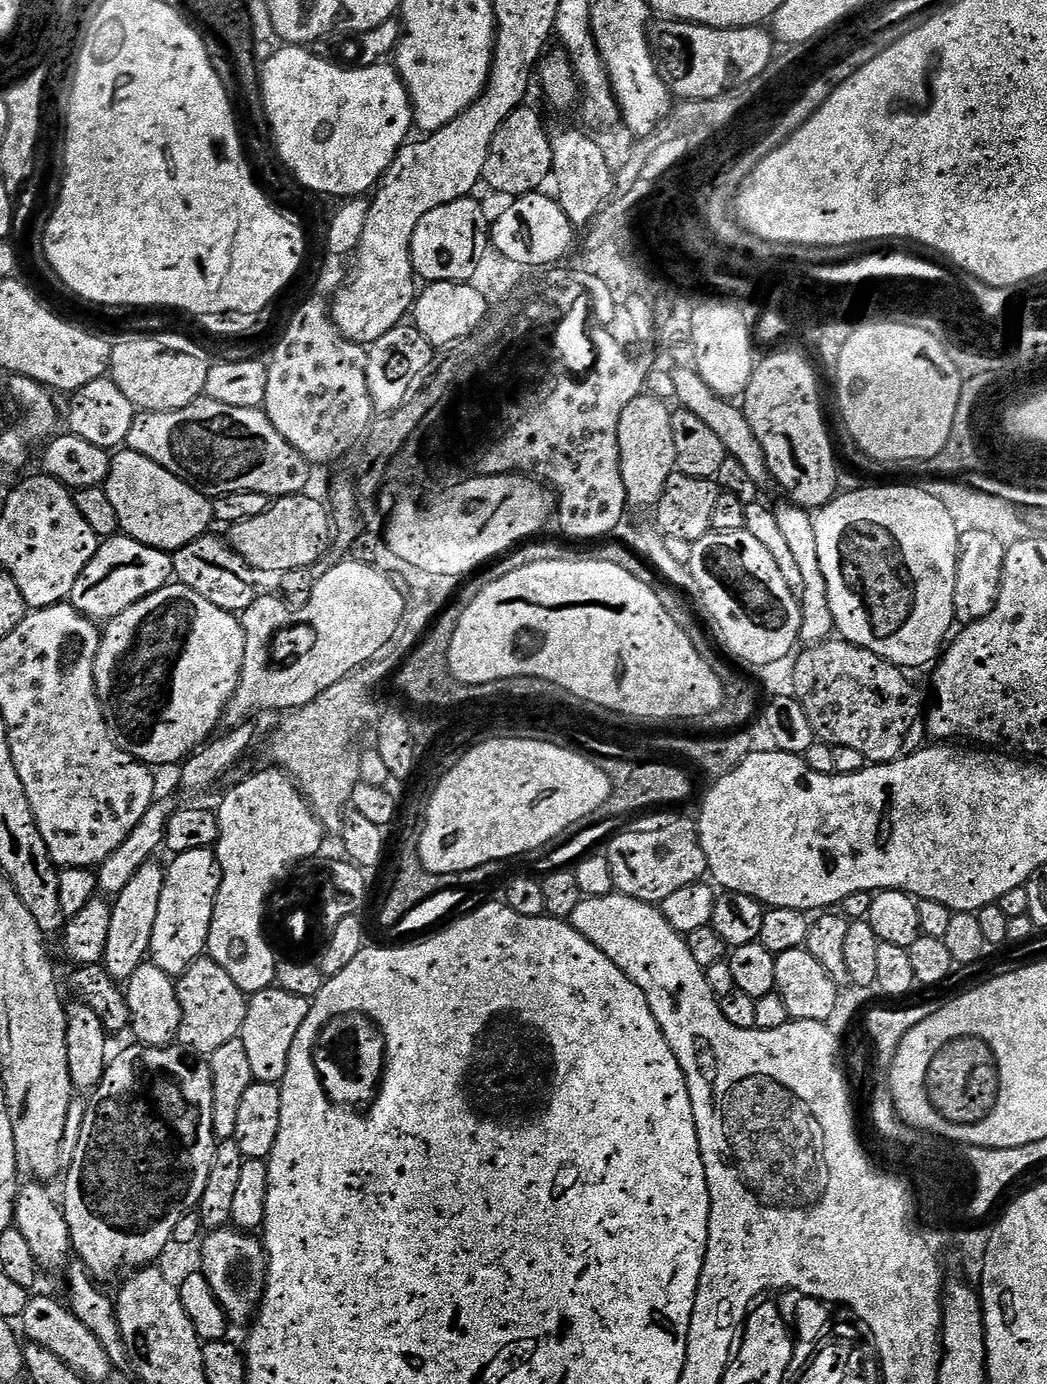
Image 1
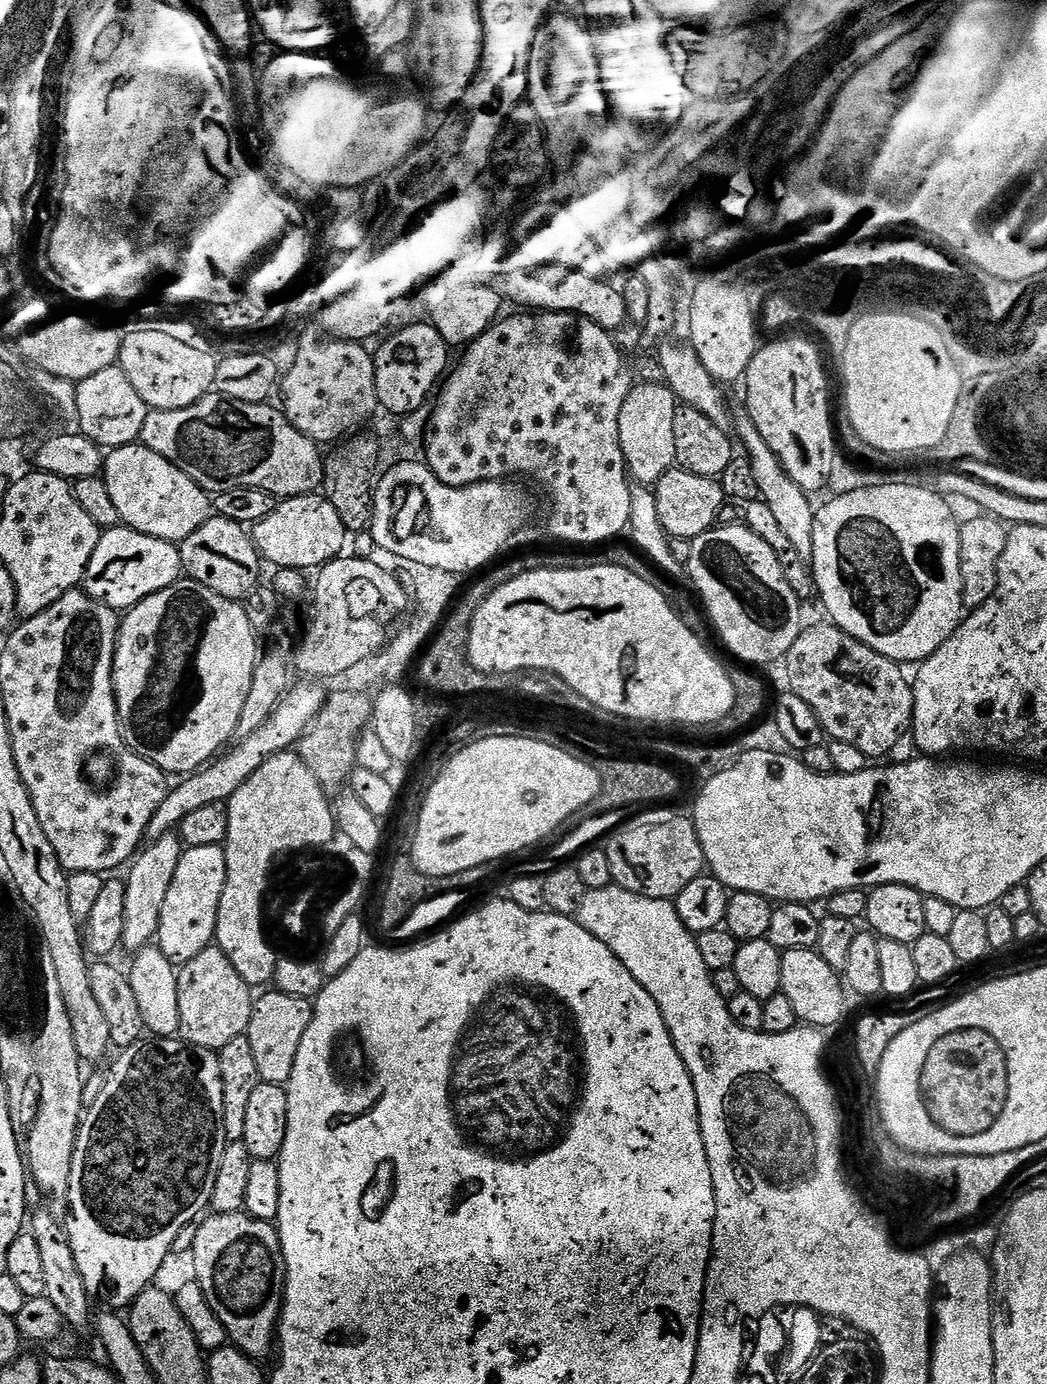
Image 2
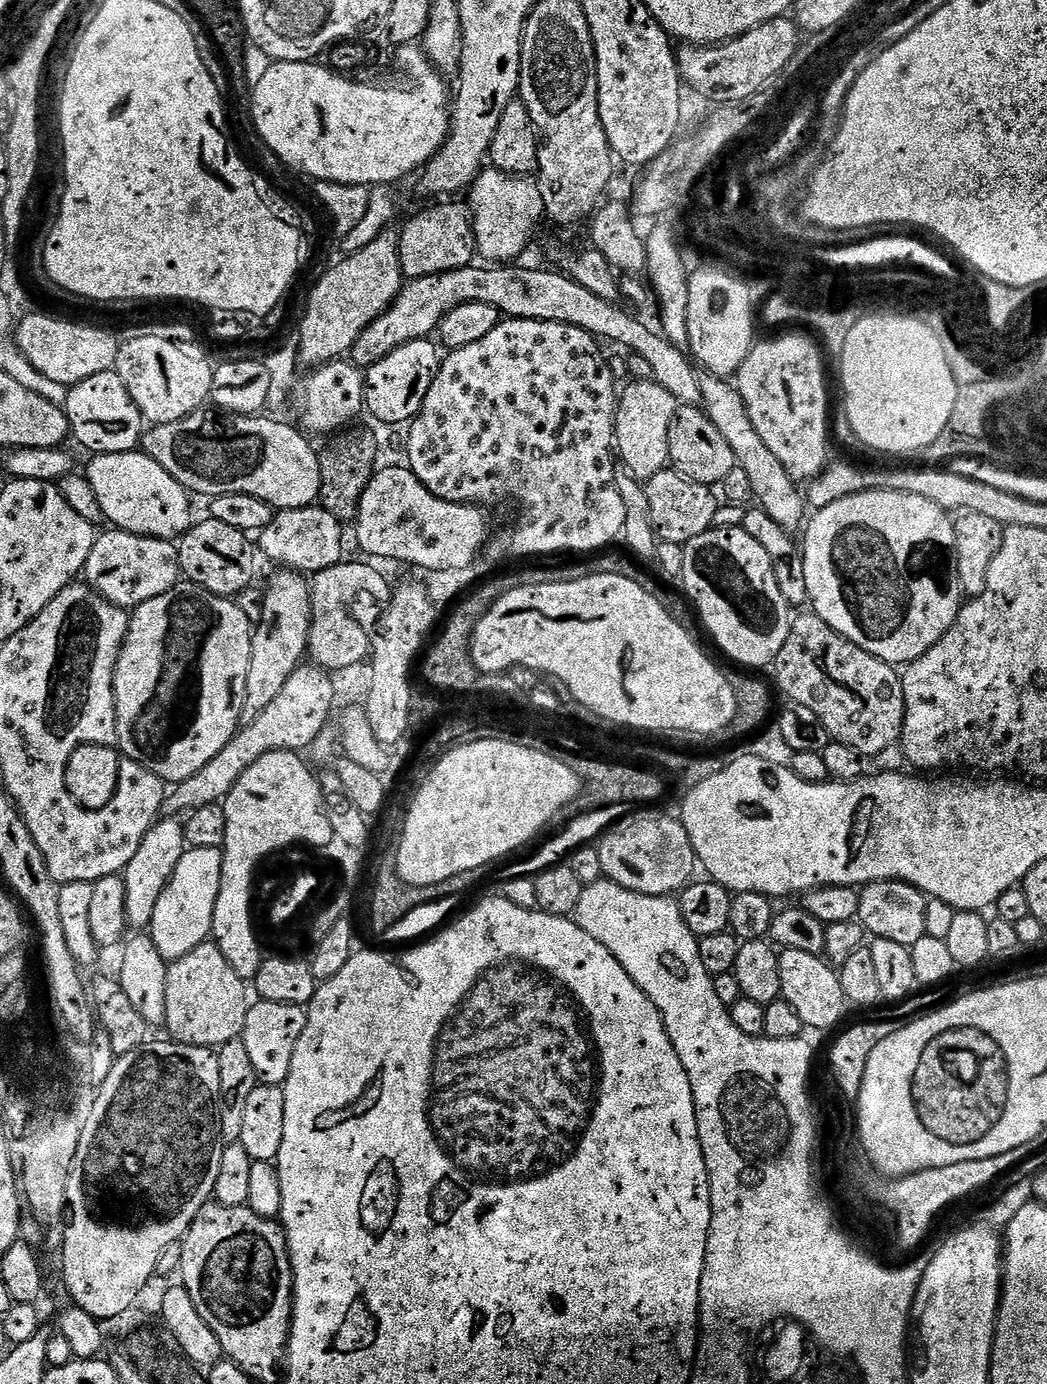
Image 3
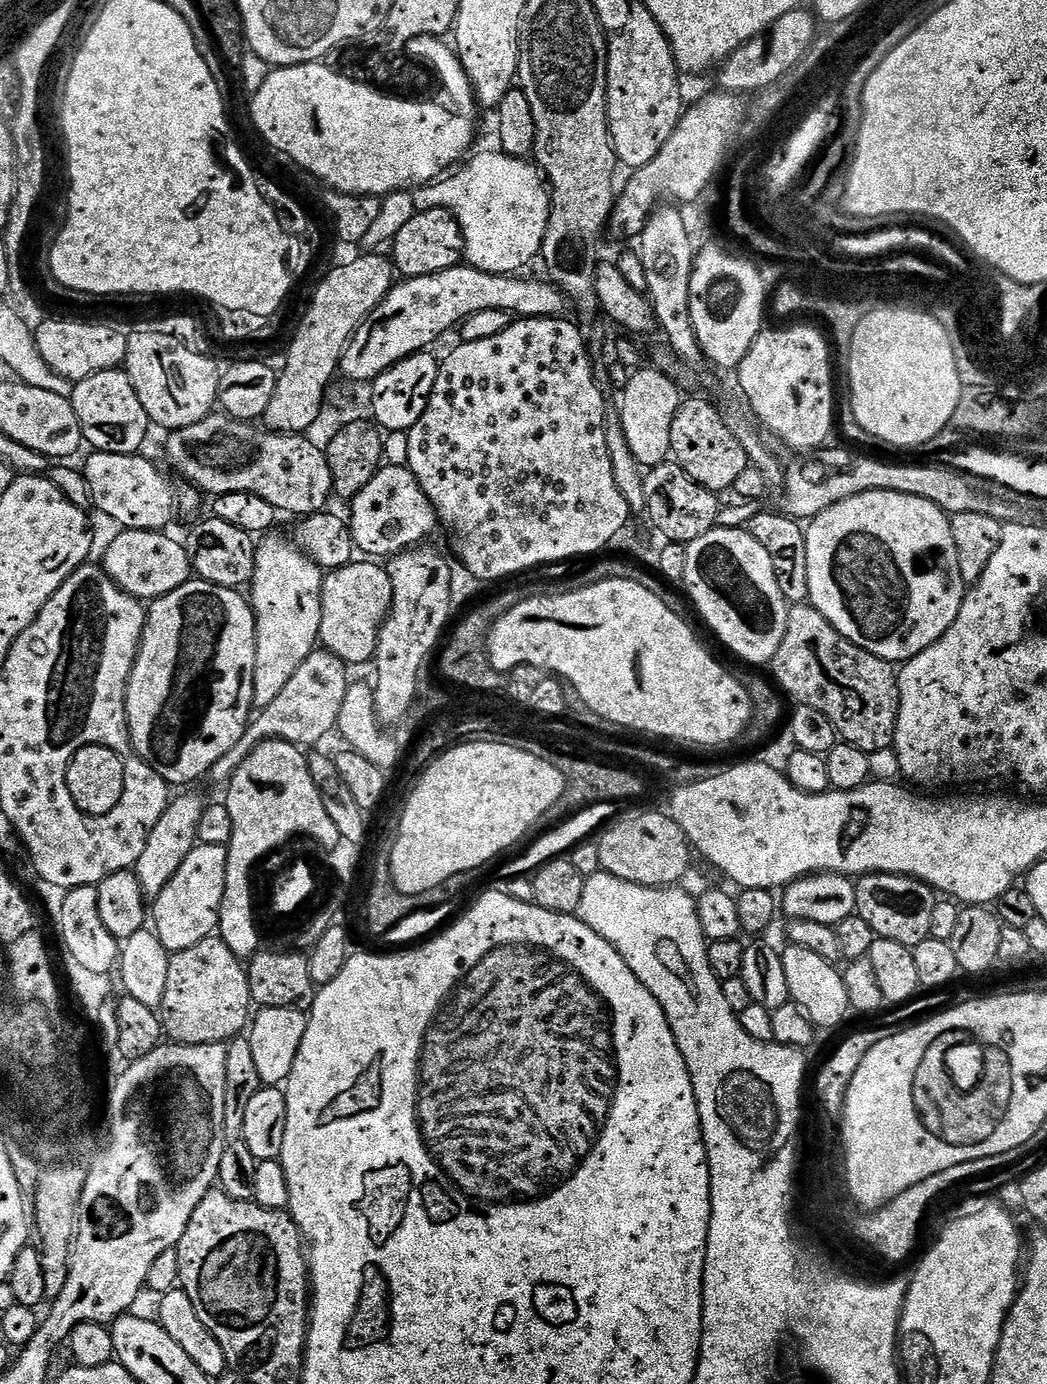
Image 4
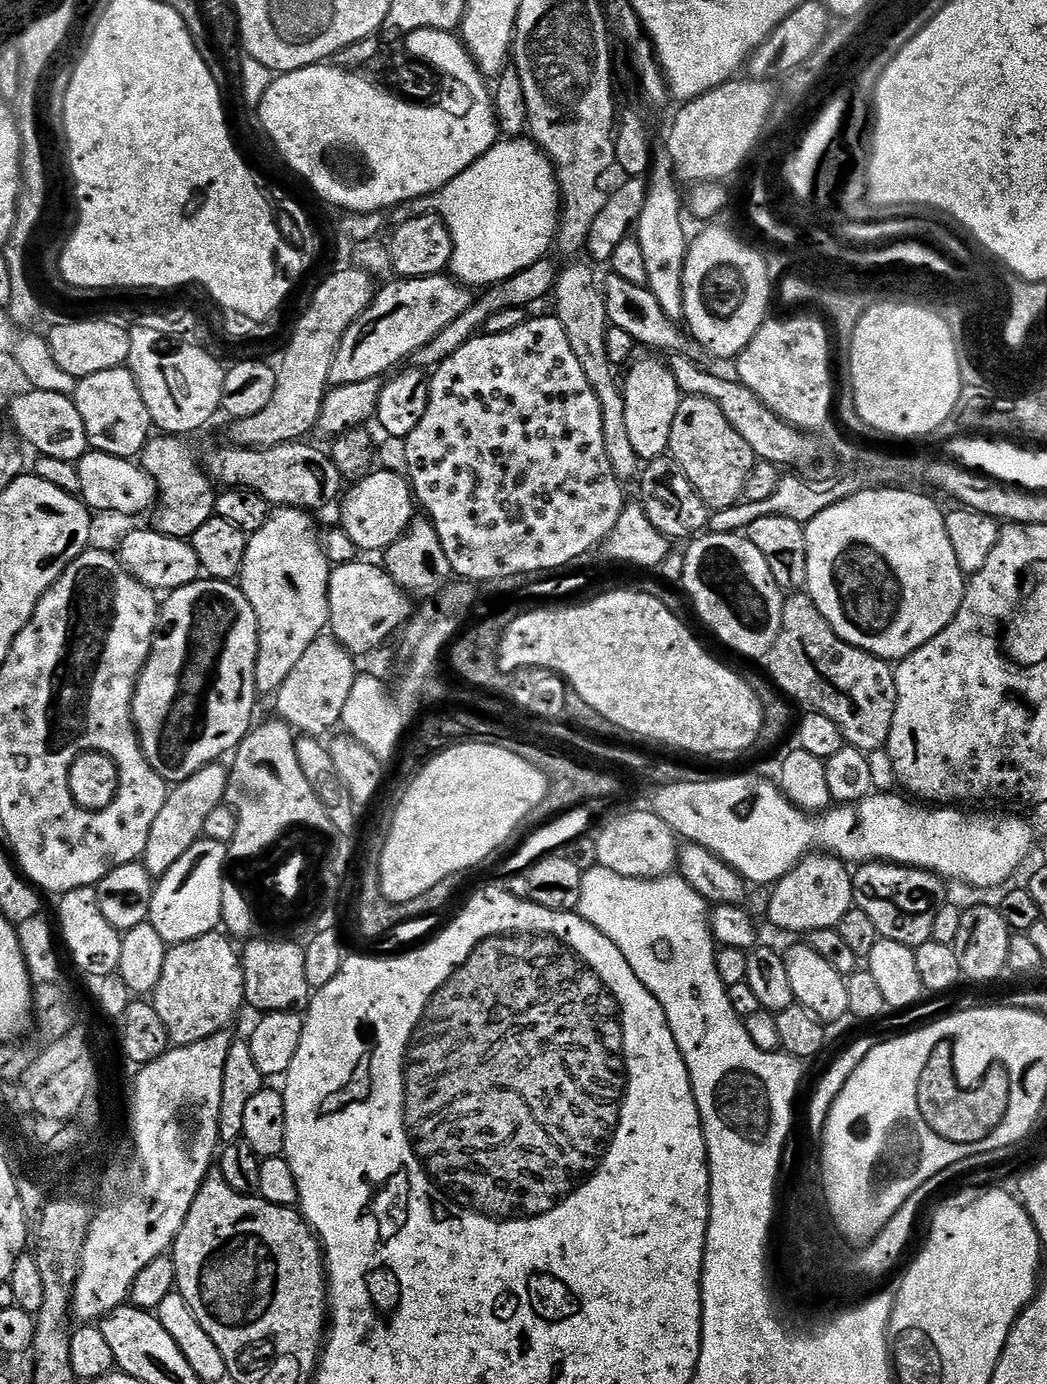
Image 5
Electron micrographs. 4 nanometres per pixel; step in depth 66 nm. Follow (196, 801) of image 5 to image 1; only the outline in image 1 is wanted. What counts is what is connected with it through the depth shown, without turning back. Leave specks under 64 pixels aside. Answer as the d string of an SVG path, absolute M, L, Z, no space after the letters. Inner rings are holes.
M155 863L143 864L138 874L134 874L134 878L126 884L126 890L122 890L112 904L110 934L106 934L102 963L117 982L127 982L149 955L148 947L154 934L154 922L158 919L158 902L162 898L165 874L165 869L159 868Z

